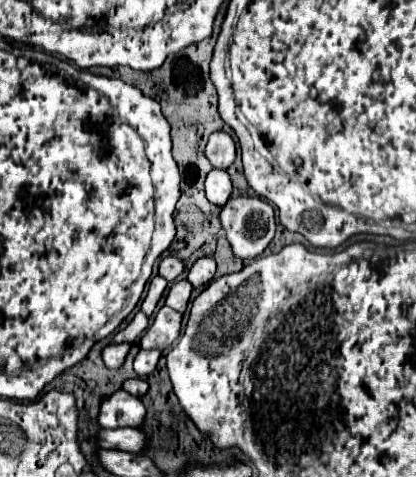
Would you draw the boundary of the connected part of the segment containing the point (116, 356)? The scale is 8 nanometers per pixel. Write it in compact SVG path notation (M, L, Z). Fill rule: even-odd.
M110 343L102 349L102 361L106 363L106 367L116 369L124 363L124 357L128 355L130 345L128 343Z

